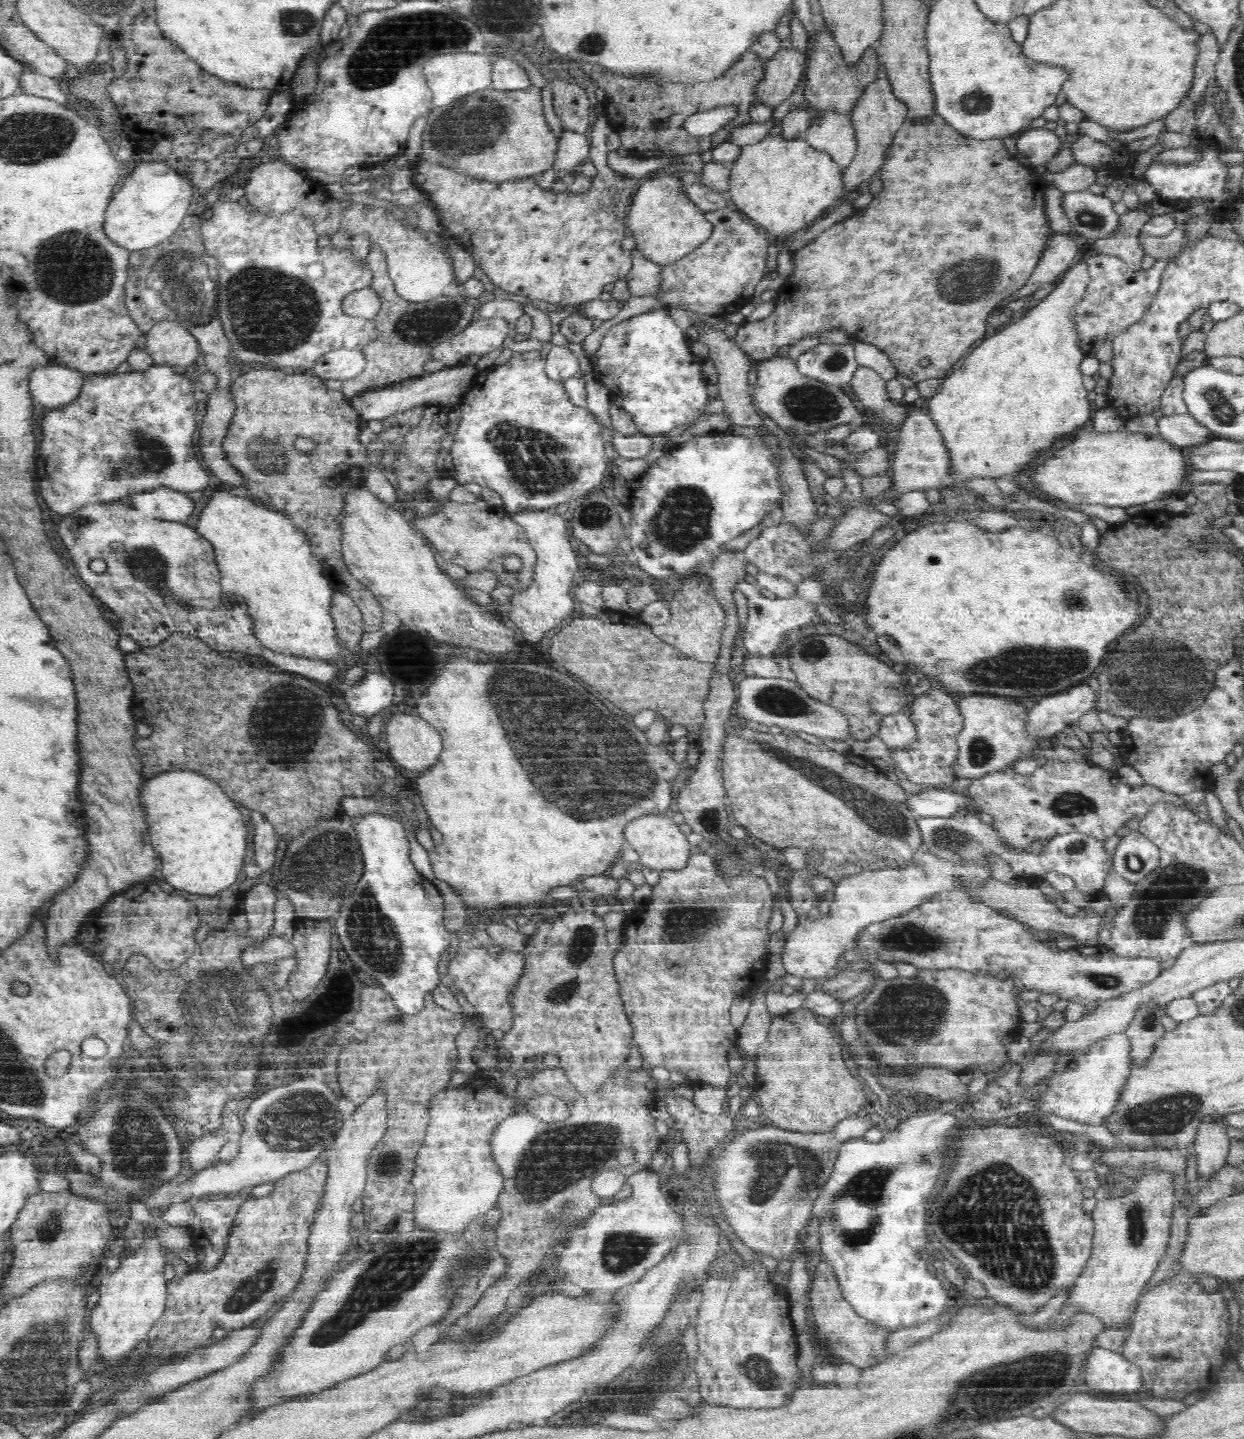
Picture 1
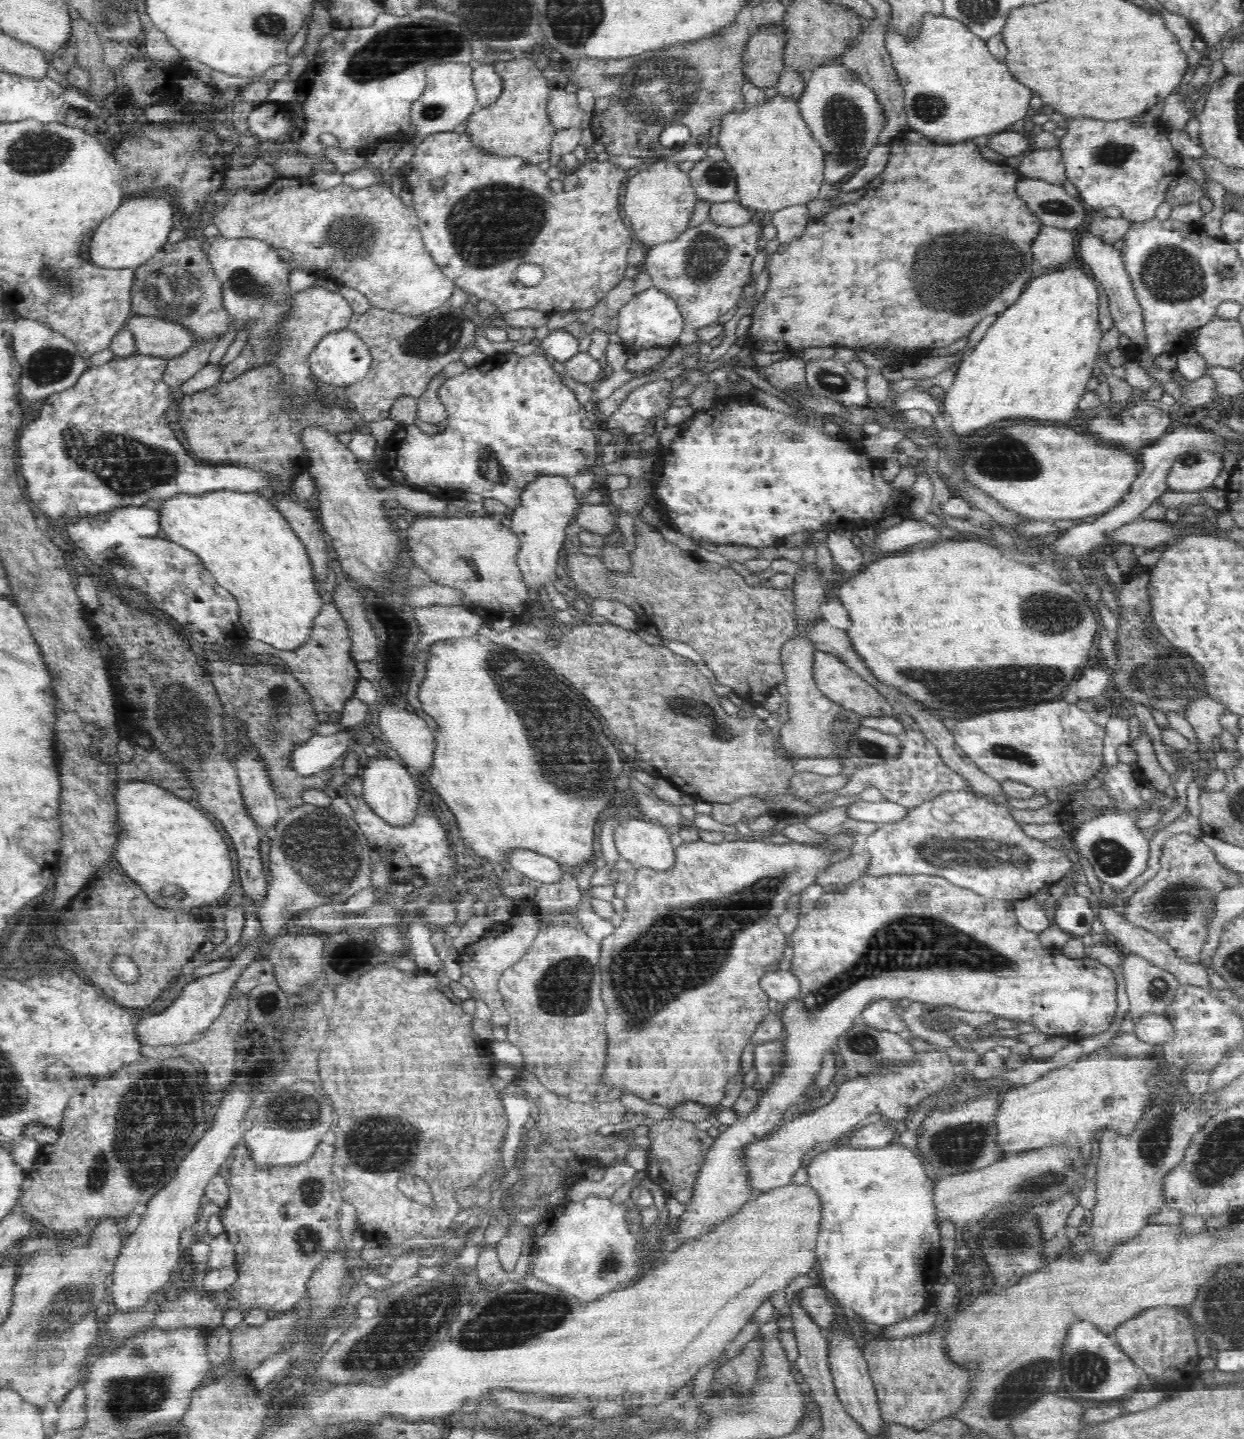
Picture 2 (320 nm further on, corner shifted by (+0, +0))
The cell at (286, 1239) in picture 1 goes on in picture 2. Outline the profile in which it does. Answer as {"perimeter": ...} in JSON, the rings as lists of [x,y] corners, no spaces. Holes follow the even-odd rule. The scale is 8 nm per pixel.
{"perimeter":[[[242,1142],[234,1150],[228,1161],[230,1167],[229,1200],[223,1208],[221,1218],[224,1233],[235,1248],[235,1266],[238,1281],[228,1288],[230,1298],[238,1300],[246,1309],[264,1308],[282,1312],[291,1310],[300,1297],[304,1296],[305,1282],[310,1280],[321,1258],[329,1252],[331,1246],[341,1240],[340,1209],[346,1202],[343,1200],[340,1185],[333,1174],[335,1149],[328,1144],[316,1148],[306,1162],[294,1166],[270,1166],[259,1168],[252,1159],[251,1151]]]}

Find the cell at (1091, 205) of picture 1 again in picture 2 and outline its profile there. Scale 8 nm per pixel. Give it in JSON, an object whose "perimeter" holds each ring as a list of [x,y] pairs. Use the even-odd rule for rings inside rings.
{"perimeter":[[[1023,177],[1017,188],[1020,198],[1027,202],[1043,226],[1075,230],[1086,216],[1079,198],[1069,196],[1062,185],[1043,179]]]}

